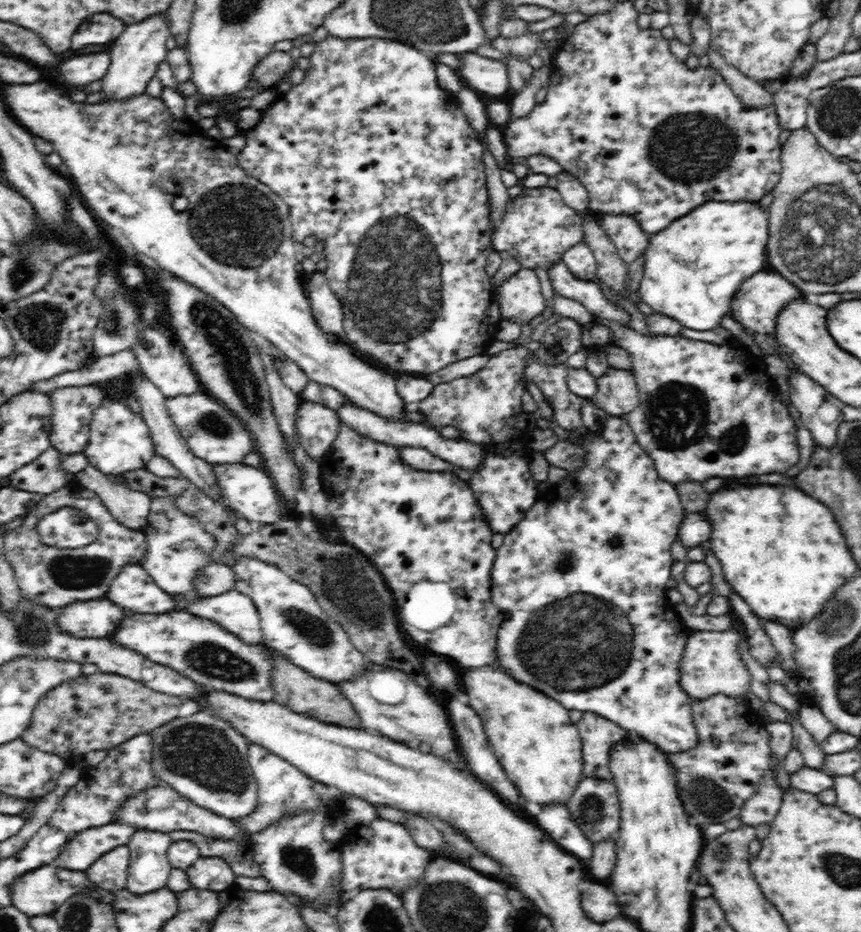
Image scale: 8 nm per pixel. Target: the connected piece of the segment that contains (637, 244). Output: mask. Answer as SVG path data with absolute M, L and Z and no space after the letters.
M603 212L591 214L604 229L604 233L610 237L622 260L629 264L643 254L651 235L644 232L632 216Z

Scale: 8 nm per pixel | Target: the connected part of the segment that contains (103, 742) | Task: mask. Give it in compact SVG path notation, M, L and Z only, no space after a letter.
M102 672L74 677L41 699L21 739L42 752L57 753L63 758L66 754L86 754L88 750L108 750L138 734L151 733L178 718L184 704L182 698L158 692L132 677Z

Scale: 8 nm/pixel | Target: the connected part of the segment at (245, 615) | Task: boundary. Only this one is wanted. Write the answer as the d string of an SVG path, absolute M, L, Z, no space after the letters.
M236 589L213 597L190 599L171 595L175 602L174 611L198 612L198 616L210 616L210 620L218 620L222 628L230 632L238 632L248 643L262 643L263 632L261 620L252 599Z

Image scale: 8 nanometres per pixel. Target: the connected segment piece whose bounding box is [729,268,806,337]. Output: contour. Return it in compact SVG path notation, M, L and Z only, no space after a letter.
M764 268L760 272L756 272L756 274L752 274L750 278L747 278L741 284L736 296L733 298L734 304L732 304L729 316L736 322L740 322L744 329L756 334L758 337L774 335L776 316L788 304L788 300L802 298L802 296L805 298L806 293L802 292L798 285L793 284L776 269Z

